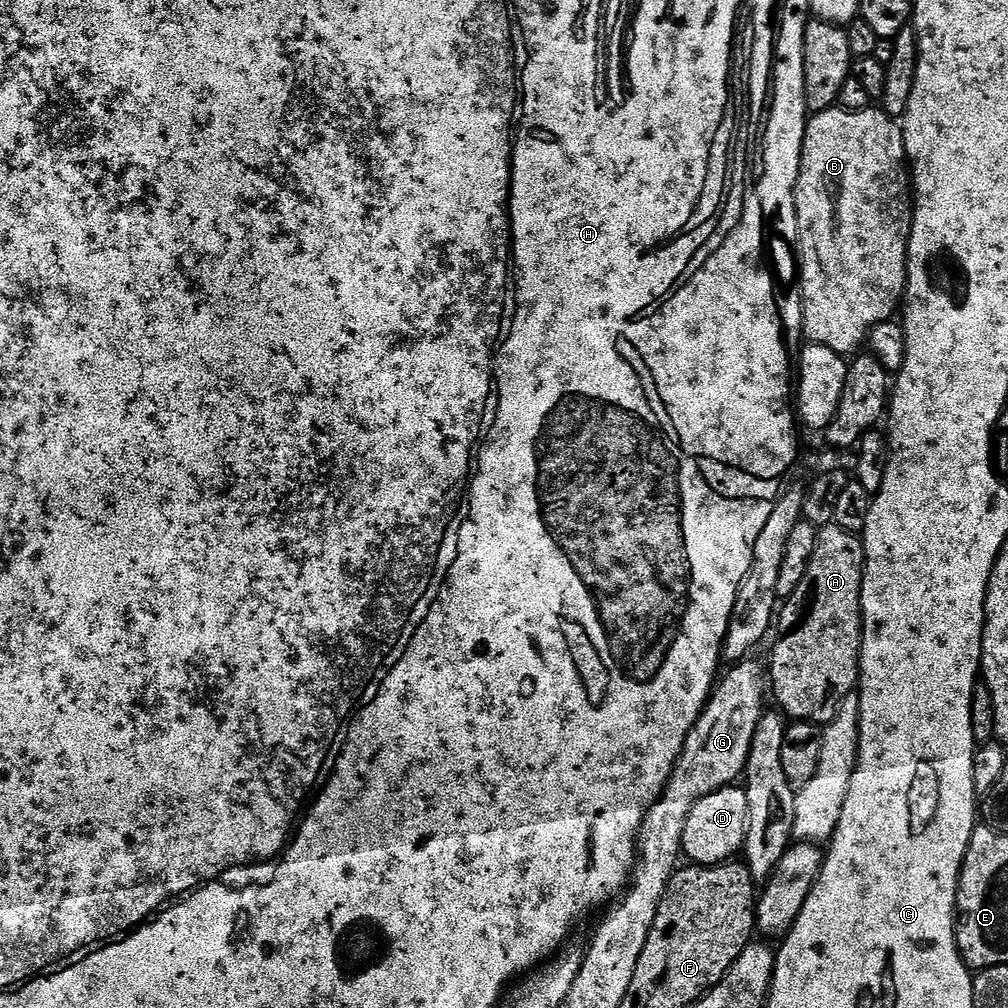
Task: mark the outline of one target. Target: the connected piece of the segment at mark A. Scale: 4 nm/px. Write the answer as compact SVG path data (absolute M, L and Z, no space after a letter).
M836 523L825 524L817 531L816 545L814 546L814 555L810 566L806 570L806 578L802 578L802 582L794 590L794 594L790 597L792 604L788 608L788 613L784 617L781 615L778 620L778 628L780 624L780 632L784 636L780 636L776 640L776 645L772 648L772 672L770 668L770 692L776 695L775 707L789 721L792 722L812 722L817 719L819 712L828 712L835 702L836 696L840 696L844 692L844 688L855 689L860 682L860 639L864 633L864 615L860 612L860 595L862 594L862 582L864 581L864 545L861 537L854 532L842 530Z

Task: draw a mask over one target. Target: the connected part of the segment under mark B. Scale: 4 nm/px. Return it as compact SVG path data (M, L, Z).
M839 106L827 108L824 112L815 113L809 119L807 126L804 128L804 145L802 146L802 154L800 155L800 173L798 174L798 182L796 183L796 217L798 218L798 230L800 231L800 242L798 245L798 283L800 286L800 298L804 301L804 335L805 341L821 344L830 350L841 354L855 353L860 343L862 345L869 339L869 332L872 328L878 326L884 321L891 321L897 315L898 309L901 307L904 299L904 293L908 287L908 239L912 233L912 209L914 207L914 192L910 187L910 165L908 163L908 155L906 154L906 146L904 145L904 129L893 117L887 112L876 106L863 108L860 112L847 112L846 109Z

